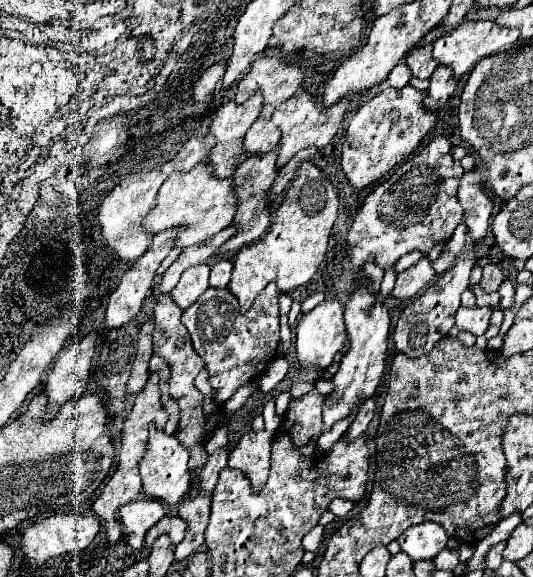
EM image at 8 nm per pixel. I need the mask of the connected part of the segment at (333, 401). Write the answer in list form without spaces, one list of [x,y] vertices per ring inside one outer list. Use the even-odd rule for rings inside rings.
[[[359,286],[351,296],[345,306],[345,324],[347,324],[347,334],[351,348],[347,350],[345,358],[339,364],[337,374],[331,378],[335,384],[335,392],[329,394],[325,402],[325,414],[323,414],[323,424],[325,430],[333,426],[333,422],[347,418],[359,398],[369,398],[375,394],[379,380],[385,372],[387,364],[387,348],[389,348],[389,326],[391,326],[391,316],[387,306],[383,304],[381,294],[373,294],[367,286]]]

